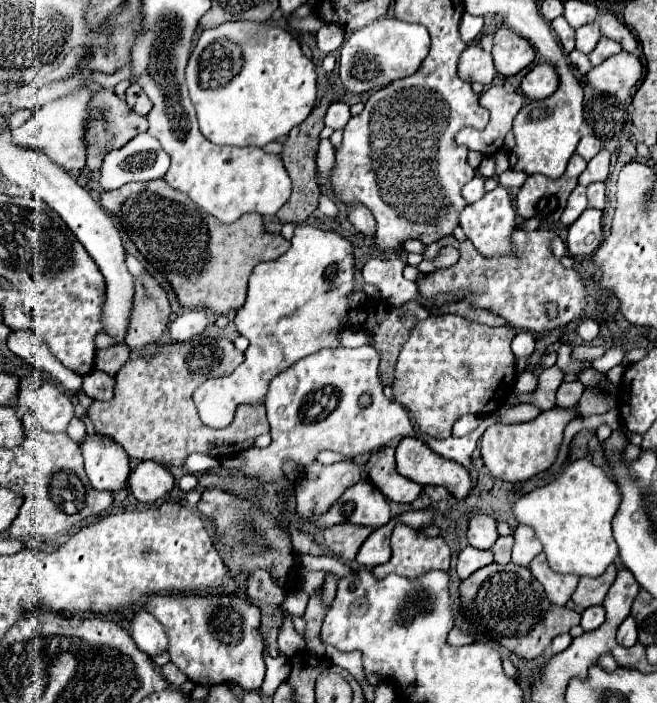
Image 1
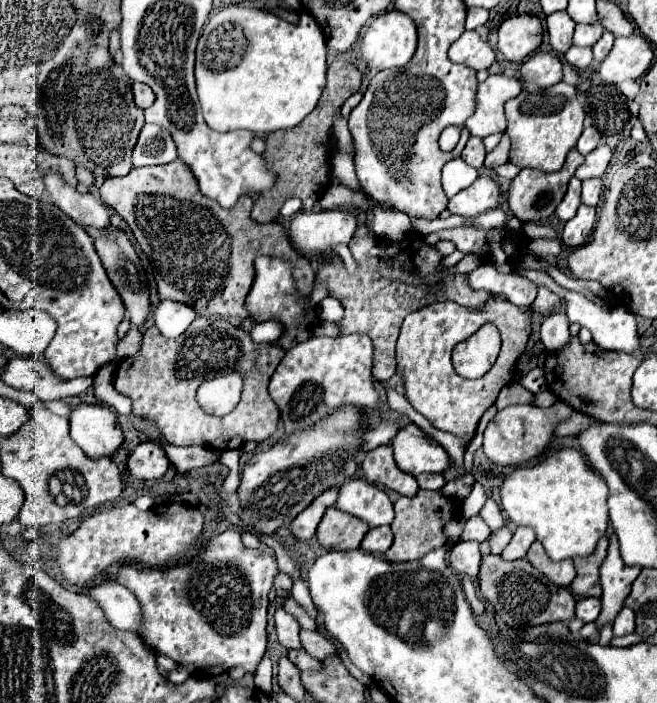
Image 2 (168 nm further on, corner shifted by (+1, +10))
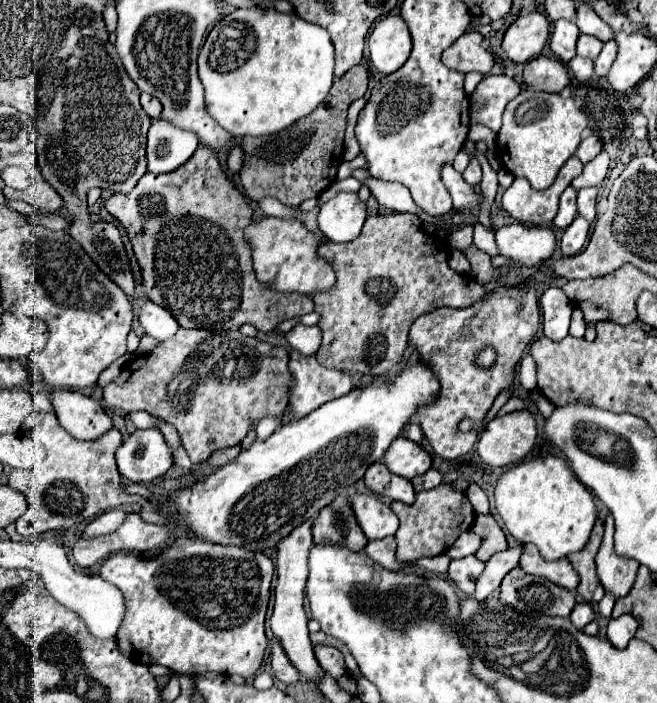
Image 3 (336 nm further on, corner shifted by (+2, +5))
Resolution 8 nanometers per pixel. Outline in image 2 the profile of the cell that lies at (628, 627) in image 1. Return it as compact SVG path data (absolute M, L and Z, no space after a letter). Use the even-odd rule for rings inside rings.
M621 608L621 612L617 614L615 622L613 622L613 634L615 636L625 636L631 634L635 630L635 614L631 608Z

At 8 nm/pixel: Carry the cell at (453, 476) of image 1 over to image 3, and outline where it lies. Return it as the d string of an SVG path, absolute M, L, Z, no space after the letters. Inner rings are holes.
M396 437L384 455L384 463L394 475L412 479L424 475L432 467L432 457L422 445L406 437Z

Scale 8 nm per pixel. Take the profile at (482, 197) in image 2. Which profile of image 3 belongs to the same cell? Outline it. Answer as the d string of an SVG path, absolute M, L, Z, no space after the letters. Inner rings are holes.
M452 165L442 167L442 181L454 199L456 213L468 213L482 203L482 195L476 191L476 187L466 183L464 177L452 169Z

